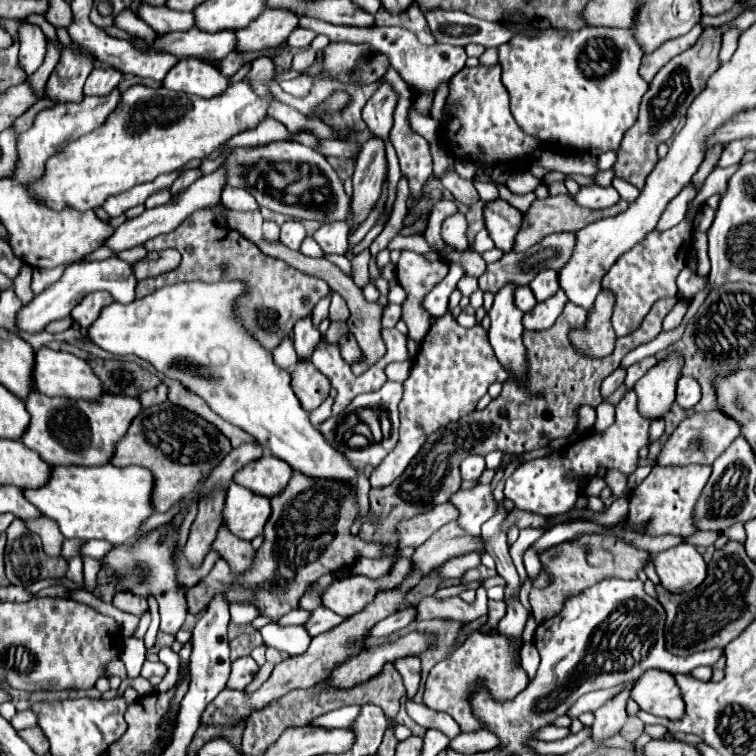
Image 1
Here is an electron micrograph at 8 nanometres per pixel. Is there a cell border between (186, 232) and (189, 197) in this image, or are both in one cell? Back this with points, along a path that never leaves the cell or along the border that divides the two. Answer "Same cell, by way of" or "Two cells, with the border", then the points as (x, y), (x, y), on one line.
Two cells, with the border (143, 246), (152, 238), (156, 238), (156, 236), (173, 232), (184, 220), (187, 220), (197, 211), (210, 209)

